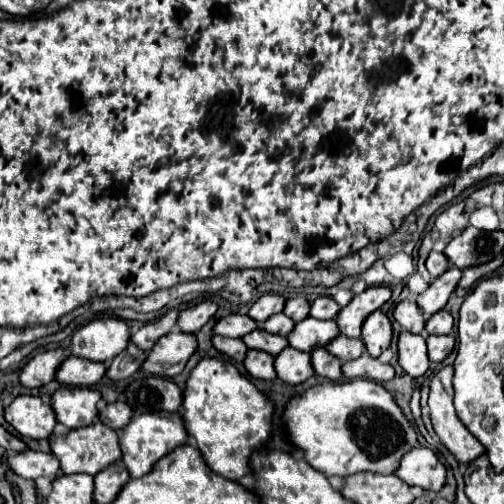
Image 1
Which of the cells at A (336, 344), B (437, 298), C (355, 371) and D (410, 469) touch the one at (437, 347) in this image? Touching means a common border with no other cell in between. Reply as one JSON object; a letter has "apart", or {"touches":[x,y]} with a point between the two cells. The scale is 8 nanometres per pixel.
{"A":"apart","B":"apart","C":"apart","D":"apart"}

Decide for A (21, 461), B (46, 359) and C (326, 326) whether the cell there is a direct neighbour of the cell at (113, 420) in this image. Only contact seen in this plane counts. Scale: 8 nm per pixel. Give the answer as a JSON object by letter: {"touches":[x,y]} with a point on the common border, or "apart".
{"A":"apart","B":"apart","C":"apart"}

